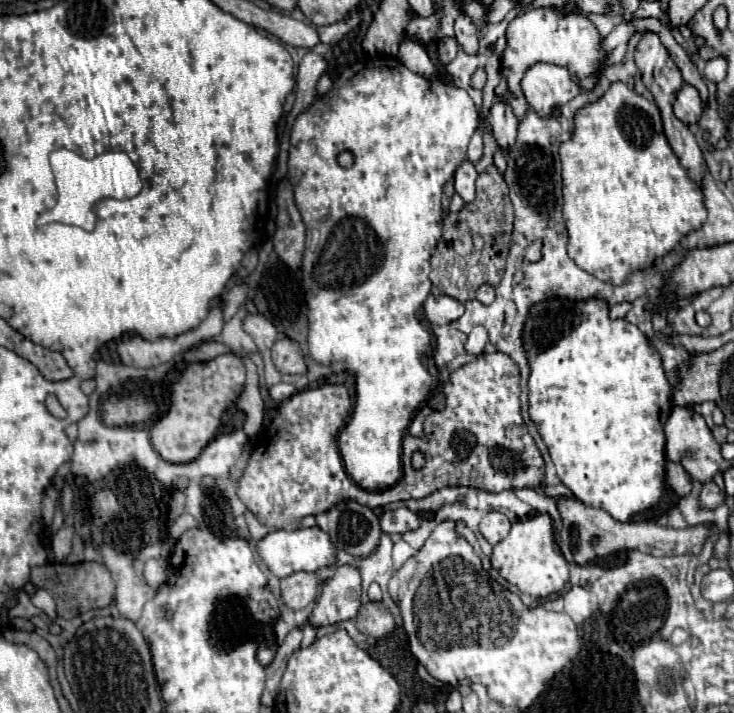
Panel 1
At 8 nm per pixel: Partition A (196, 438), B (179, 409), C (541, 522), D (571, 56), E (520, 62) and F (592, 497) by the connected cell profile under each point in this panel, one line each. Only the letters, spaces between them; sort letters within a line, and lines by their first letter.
A B
C
D E
F

